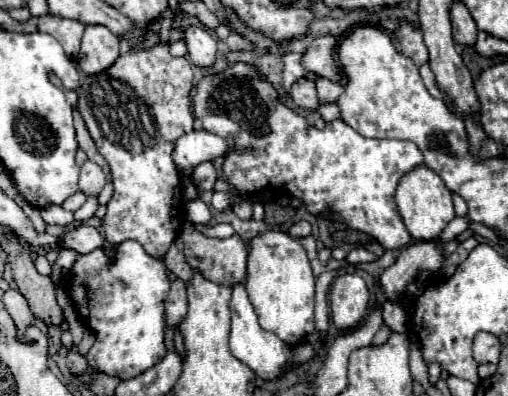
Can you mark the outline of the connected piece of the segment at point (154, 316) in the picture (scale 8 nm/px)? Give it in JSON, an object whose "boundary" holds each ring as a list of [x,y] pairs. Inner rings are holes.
{"boundary":[[[136,240],[122,242],[114,254],[98,248],[80,256],[70,276],[70,298],[96,334],[96,342],[86,354],[88,364],[120,380],[130,380],[160,362],[166,356],[164,302],[168,290],[168,268],[160,258],[146,254]]]}

